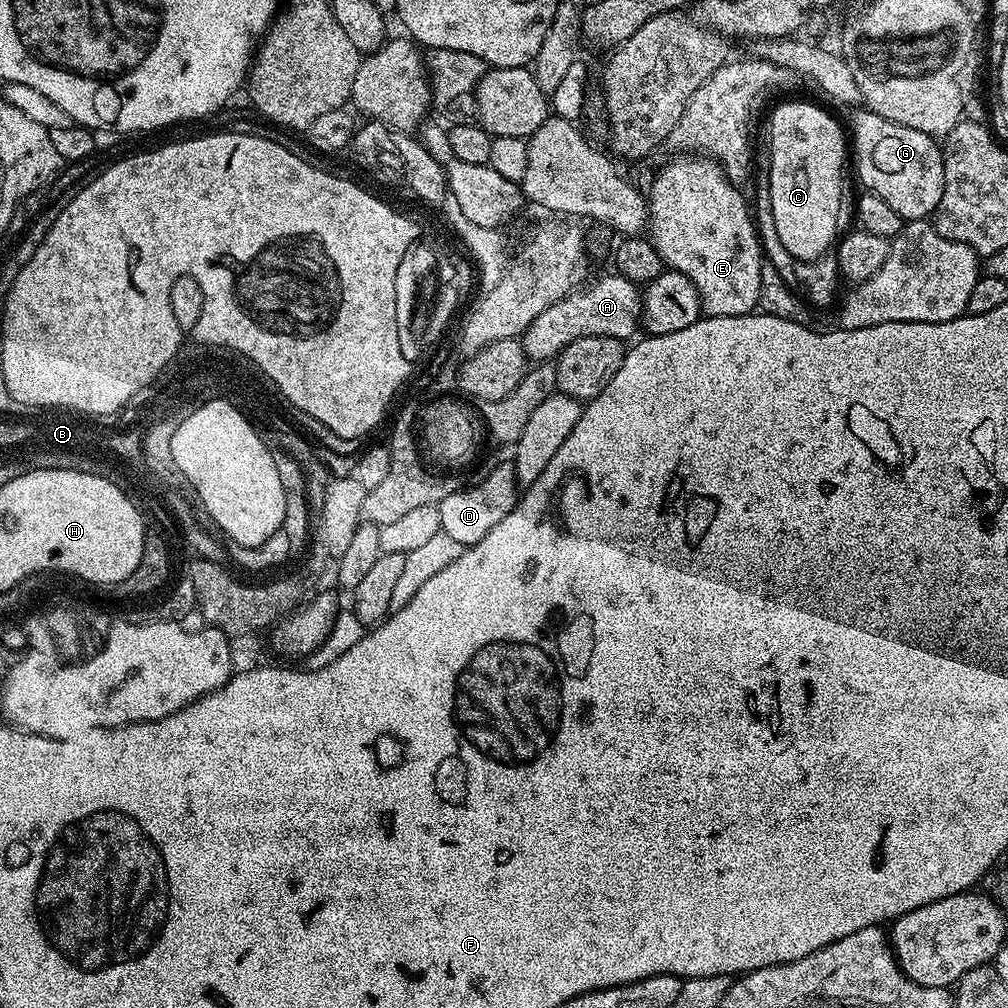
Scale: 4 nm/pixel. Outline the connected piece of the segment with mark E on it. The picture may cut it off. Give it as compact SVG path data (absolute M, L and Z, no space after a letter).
M676 154L676 157L657 174L652 180L652 189L646 192L648 202L648 224L646 229L647 239L651 241L654 250L660 255L663 263L673 272L686 274L690 282L700 295L700 310L704 316L746 316L757 311L760 302L760 287L762 286L762 249L760 246L760 234L756 230L753 209L737 185L728 181L728 176L720 168L715 160L699 154Z

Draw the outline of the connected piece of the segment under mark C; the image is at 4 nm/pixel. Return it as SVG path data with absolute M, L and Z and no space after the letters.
M804 100L779 104L771 109L772 117L770 112L766 120L774 230L778 230L782 246L786 246L794 258L817 260L838 240L836 227L840 224L840 183L844 180L846 132L826 109L816 104L807 104Z

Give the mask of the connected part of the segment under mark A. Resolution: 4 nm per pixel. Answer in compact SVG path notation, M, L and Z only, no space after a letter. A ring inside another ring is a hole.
M610 274L610 276L602 277L601 280L594 281L589 288L583 288L569 292L567 296L554 302L554 306L546 306L546 310L542 310L542 314L538 314L538 318L534 318L534 322L530 322L530 326L522 337L524 355L529 361L551 361L562 349L570 346L570 342L583 336L609 336L628 342L637 335L637 333L635 334L636 328L638 332L642 324L642 292L634 281L628 281L617 274Z

